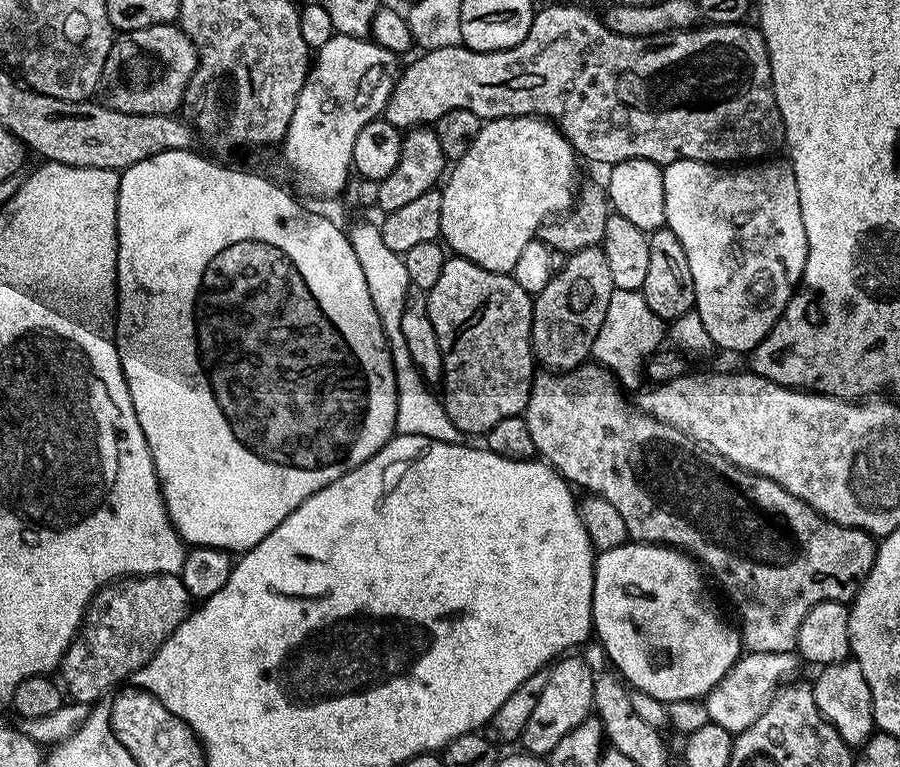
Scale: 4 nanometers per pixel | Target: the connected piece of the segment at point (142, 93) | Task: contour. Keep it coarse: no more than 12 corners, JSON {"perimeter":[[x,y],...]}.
{"perimeter":[[175,23],[119,33],[107,103],[175,113],[196,47]]}

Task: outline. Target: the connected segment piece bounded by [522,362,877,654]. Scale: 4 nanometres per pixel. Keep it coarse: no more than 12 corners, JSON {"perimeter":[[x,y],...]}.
{"perimeter":[[544,370],[537,453],[633,541],[687,552],[743,647],[795,653],[877,541],[666,422]]}

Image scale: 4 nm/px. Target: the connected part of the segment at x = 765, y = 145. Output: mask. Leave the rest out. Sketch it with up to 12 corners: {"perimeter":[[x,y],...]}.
{"perimeter":[[576,4],[430,49],[382,119],[538,116],[577,157],[748,162],[759,27],[623,36]]}

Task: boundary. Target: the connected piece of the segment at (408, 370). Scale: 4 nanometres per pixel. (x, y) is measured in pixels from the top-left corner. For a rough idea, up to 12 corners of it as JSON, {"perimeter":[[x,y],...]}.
{"perimeter":[[375,223],[346,235],[396,371],[397,433],[465,443],[402,334],[403,255]]}

